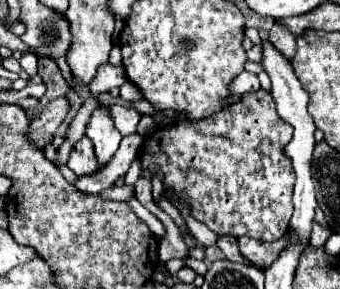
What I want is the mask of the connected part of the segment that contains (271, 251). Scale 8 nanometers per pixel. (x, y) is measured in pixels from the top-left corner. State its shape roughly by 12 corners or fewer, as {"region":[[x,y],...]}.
{"region":[[291,231],[275,243],[239,237],[239,251],[251,265],[267,269],[285,249]]}

